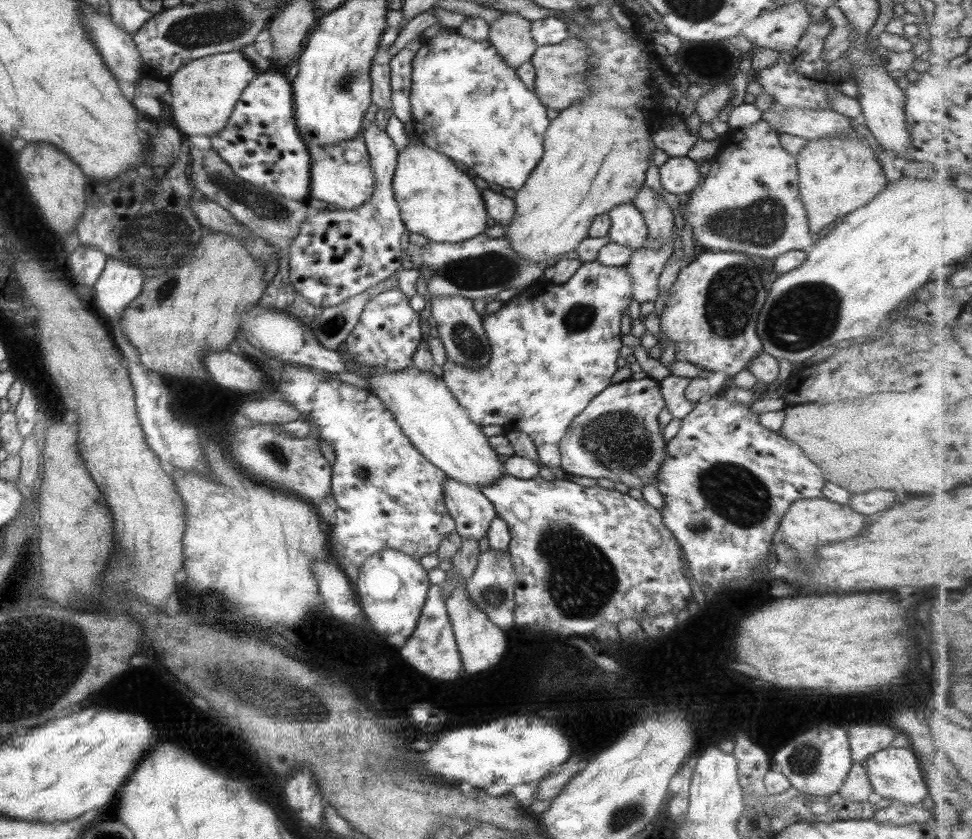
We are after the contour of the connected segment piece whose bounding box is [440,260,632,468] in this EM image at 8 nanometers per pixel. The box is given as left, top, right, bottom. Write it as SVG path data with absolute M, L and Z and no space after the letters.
M595 260L582 263L565 282L549 283L540 281L527 288L517 289L515 294L508 301L503 302L497 311L481 315L481 325L483 325L485 337L487 337L489 342L489 362L487 362L487 366L473 370L465 366L459 366L459 364L453 364L451 360L445 360L440 379L446 384L449 393L459 403L459 406L462 406L467 411L471 422L478 427L487 426L488 424L495 424L495 426L501 427L508 425L511 430L524 432L533 442L539 462L545 467L558 468L560 466L558 444L564 435L568 434L569 424L580 413L580 410L587 406L589 401L593 400L601 390L610 386L609 380L611 380L611 376L617 370L616 360L619 356L619 348L622 347L619 320L621 320L624 312L627 311L629 302L632 299L631 281L631 275L625 267L603 266Z

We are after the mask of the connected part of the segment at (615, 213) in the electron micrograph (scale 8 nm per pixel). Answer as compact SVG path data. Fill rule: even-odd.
M631 202L612 206L606 215L610 220L607 236L611 243L626 246L632 252L641 246L647 236L647 227L641 213Z

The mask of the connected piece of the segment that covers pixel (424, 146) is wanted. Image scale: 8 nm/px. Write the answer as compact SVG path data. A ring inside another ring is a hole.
M422 138L415 142L408 140L407 145L398 151L390 181L400 219L410 233L420 234L436 243L454 243L485 231L487 213L473 179Z

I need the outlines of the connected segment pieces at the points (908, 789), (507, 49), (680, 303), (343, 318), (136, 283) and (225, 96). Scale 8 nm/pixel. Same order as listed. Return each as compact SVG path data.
M887 747L867 757L863 763L871 790L881 798L895 800L903 804L913 804L913 807L928 803L928 790L917 756L910 748Z
M500 11L498 17L488 25L487 40L493 45L496 53L507 63L507 66L513 70L518 64L529 61L536 49L536 44L530 35L531 23L530 20L523 18L515 11Z
M702 251L679 271L668 290L665 306L658 314L660 330L673 343L678 359L702 370L723 372L728 380L747 369L751 359L762 352L755 328L757 315L766 302L767 293L759 281L757 269L745 256L747 255Z
M393 274L368 286L355 296L344 298L335 306L323 307L320 316L316 316L311 325L307 325L315 337L315 342L321 344L325 349L336 351L337 346L347 339L355 327L367 301L381 291L394 286L397 287L397 280Z
M107 258L92 286L93 308L107 316L107 324L113 318L117 321L122 310L139 294L144 279L141 267L123 259Z
M238 49L210 54L179 67L179 70L166 80L175 128L191 140L216 135L225 127L241 91L258 72Z

